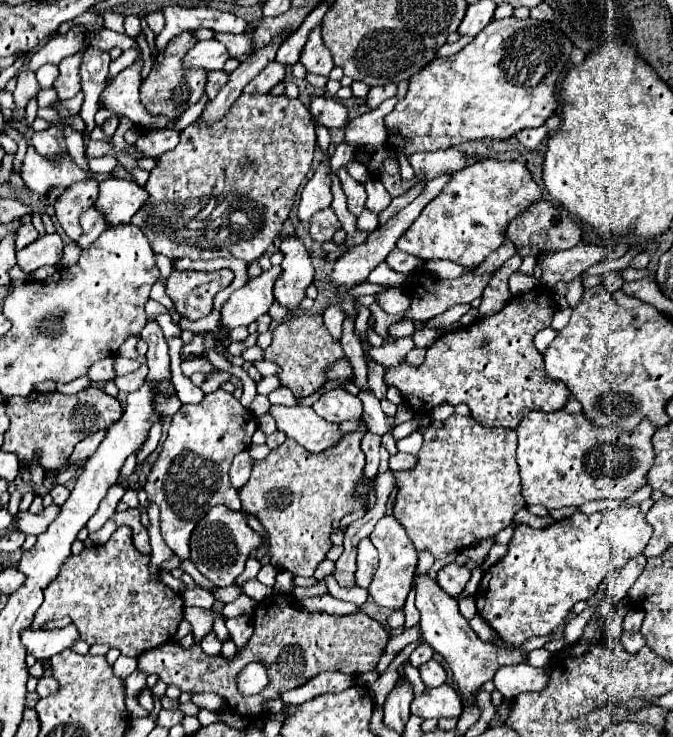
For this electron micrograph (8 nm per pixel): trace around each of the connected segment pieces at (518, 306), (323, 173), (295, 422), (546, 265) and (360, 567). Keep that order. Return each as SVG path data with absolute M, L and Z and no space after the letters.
M547 289L547 295L539 291L529 291L511 299L499 313L491 317L483 317L467 327L453 329L443 333L429 349L425 363L421 367L413 367L403 361L399 367L385 367L385 385L399 389L403 401L413 409L413 413L431 413L437 405L449 403L459 405L465 403L471 409L471 417L485 427L509 427L515 429L519 421L529 411L559 411L565 407L569 399L569 389L555 379L549 379L543 369L543 357L533 345L533 337L537 331L549 327L553 317L553 305L549 301L553 293Z
M321 163L315 171L315 175L307 181L307 185L301 191L299 199L299 219L309 221L313 213L329 207L333 201L331 195L331 175L329 175L329 163Z
M273 405L269 413L287 437L295 439L311 453L323 453L343 437L343 431L337 425L323 421L311 407Z
M575 245L567 251L555 251L537 261L537 265L541 267L541 285L553 289L559 281L569 283L587 267L603 261L607 255L609 249L599 245Z
M363 539L357 547L357 571L355 571L355 585L367 589L371 585L371 577L377 569L377 549L371 545L371 539Z

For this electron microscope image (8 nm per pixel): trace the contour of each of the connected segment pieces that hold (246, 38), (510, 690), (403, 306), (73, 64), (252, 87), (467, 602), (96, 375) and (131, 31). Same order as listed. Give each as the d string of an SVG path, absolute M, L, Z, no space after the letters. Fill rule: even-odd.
M215 33L215 39L223 43L232 58L245 61L253 53L251 33L227 34Z
M527 663L521 665L507 665L503 669L499 669L493 677L495 689L505 697L505 699L513 699L519 693L525 691L541 691L547 687L549 681L549 669L537 669L531 667Z
M397 287L379 293L375 299L389 315L403 315L407 311L407 305L411 305L411 297L407 297L407 293L403 293L403 289Z
M81 53L73 57L65 57L59 63L59 77L53 83L53 89L57 91L59 99L71 99L81 91L79 65L81 65Z
M273 61L251 83L247 83L247 87L243 91L245 93L269 93L283 79L285 79L285 67L279 65L277 61Z
M470 597L459 600L459 610L467 620L471 620L477 614L475 599Z
M107 357L103 361L97 361L91 369L89 369L89 377L91 381L113 381L115 379L115 361L113 357Z
M128 15L124 21L124 27L126 34L134 39L142 33L141 22L136 15Z

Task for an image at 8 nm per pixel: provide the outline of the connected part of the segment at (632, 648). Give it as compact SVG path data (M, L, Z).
M623 633L621 645L623 645L623 649L627 649L627 653L639 653L639 649L645 647L645 641L643 641L641 633Z

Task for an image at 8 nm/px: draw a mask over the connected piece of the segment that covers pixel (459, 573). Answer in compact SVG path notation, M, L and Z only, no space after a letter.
M449 563L445 567L439 569L437 573L437 583L443 587L445 593L449 593L451 597L459 597L461 591L465 589L465 583L469 581L471 571L465 565L457 565L457 563Z

